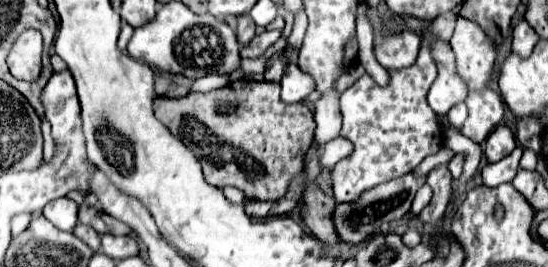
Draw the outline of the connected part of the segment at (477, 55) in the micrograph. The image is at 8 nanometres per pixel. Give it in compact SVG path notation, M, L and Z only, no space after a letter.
M459 17L451 47L457 55L457 73L467 87L471 91L485 89L497 59L497 47L487 39L487 33L477 23Z

